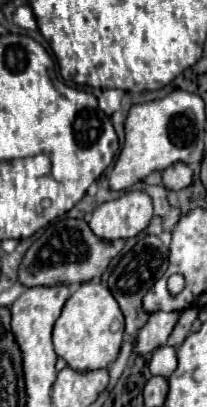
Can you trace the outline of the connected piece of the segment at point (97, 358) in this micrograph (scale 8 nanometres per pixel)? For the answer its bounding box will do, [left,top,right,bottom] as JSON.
[52,281,124,371]

